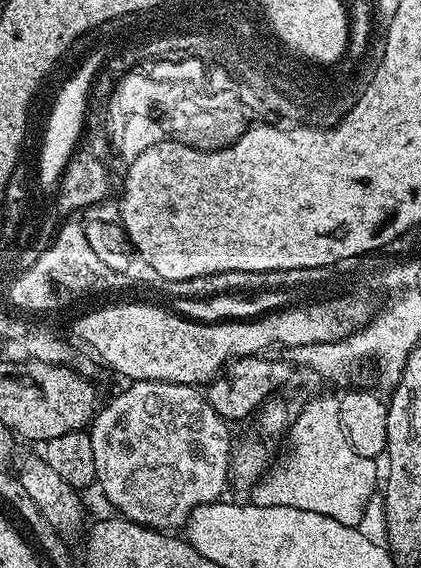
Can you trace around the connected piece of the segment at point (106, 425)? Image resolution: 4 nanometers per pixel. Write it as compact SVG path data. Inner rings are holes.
M134 381L127 386L112 402L105 404L93 419L90 432L94 443L94 467L96 468L95 484L100 485L102 492L108 496L110 504L114 505L123 516L130 521L136 521L145 527L172 527L168 525L183 526L188 516L194 510L203 505L209 505L212 501L221 500L224 484L230 479L230 466L234 461L232 455L232 433L229 422L214 409L208 402L207 396L197 386L179 385L178 383L166 383L165 381Z

